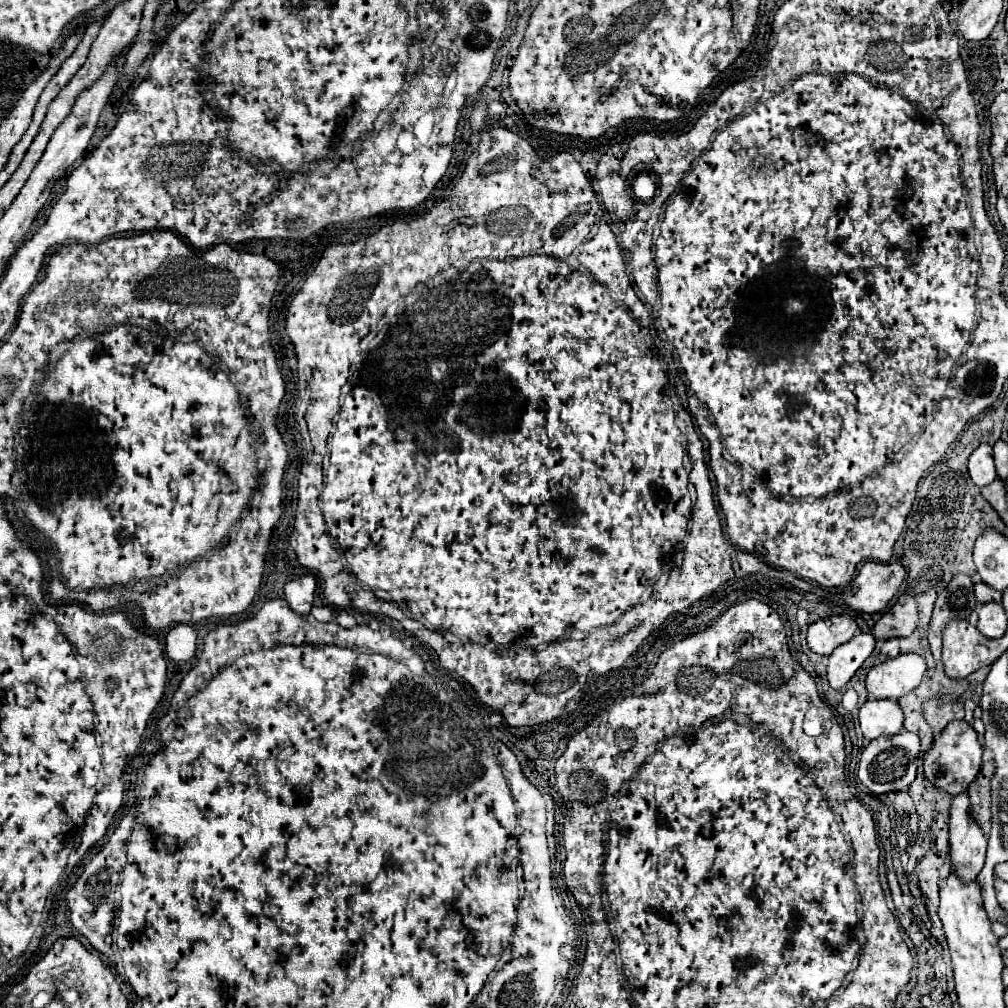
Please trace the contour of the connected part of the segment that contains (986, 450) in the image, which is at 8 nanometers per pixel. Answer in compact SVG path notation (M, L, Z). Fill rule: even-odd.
M981 443L969 457L969 475L977 487L985 487L997 479L993 449L987 443Z

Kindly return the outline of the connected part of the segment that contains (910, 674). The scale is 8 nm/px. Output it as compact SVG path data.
M901 653L895 659L887 659L887 661L879 663L877 667L873 667L867 673L867 679L865 679L869 699L899 699L899 697L911 693L921 683L925 669L927 669L925 659L917 653Z

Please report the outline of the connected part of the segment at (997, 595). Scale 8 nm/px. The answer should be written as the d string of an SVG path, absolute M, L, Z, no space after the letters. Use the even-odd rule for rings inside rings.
M983 581L975 583L975 597L979 603L989 603L989 601L1001 601L1001 591L985 585Z

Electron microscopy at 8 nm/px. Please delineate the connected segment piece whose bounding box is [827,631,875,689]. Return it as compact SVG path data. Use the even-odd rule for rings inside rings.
M857 633L849 643L839 645L827 663L827 679L833 689L841 689L863 665L863 661L873 653L875 637L871 633Z

